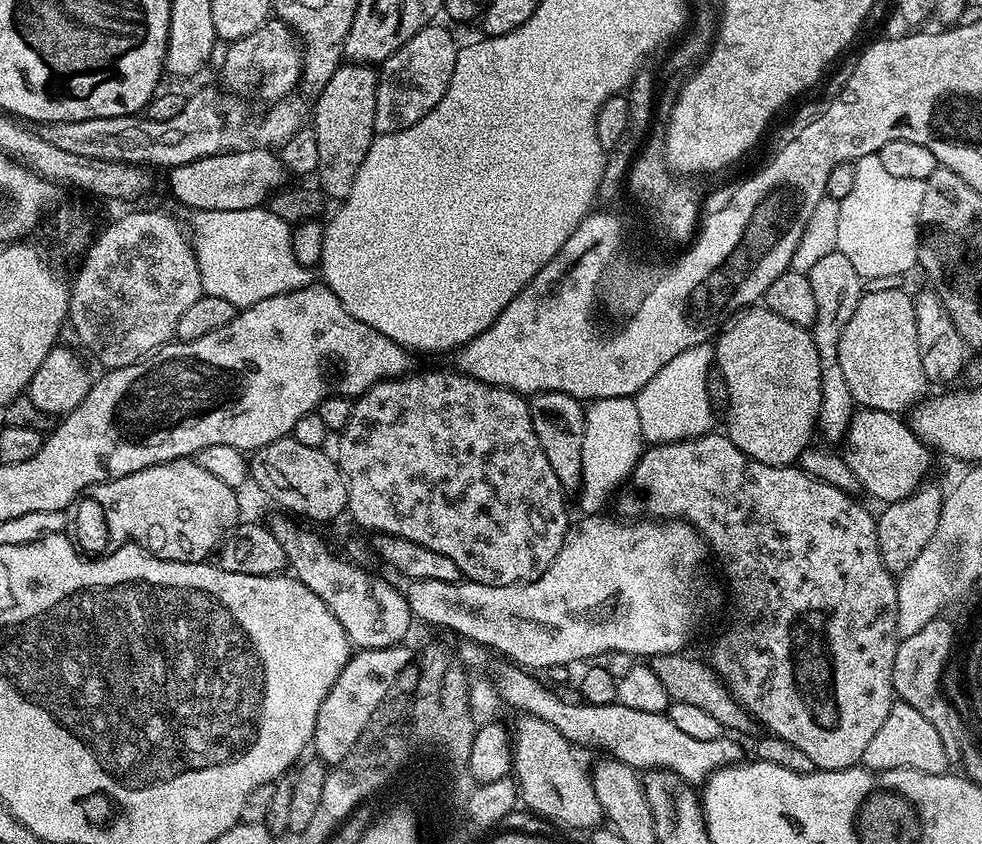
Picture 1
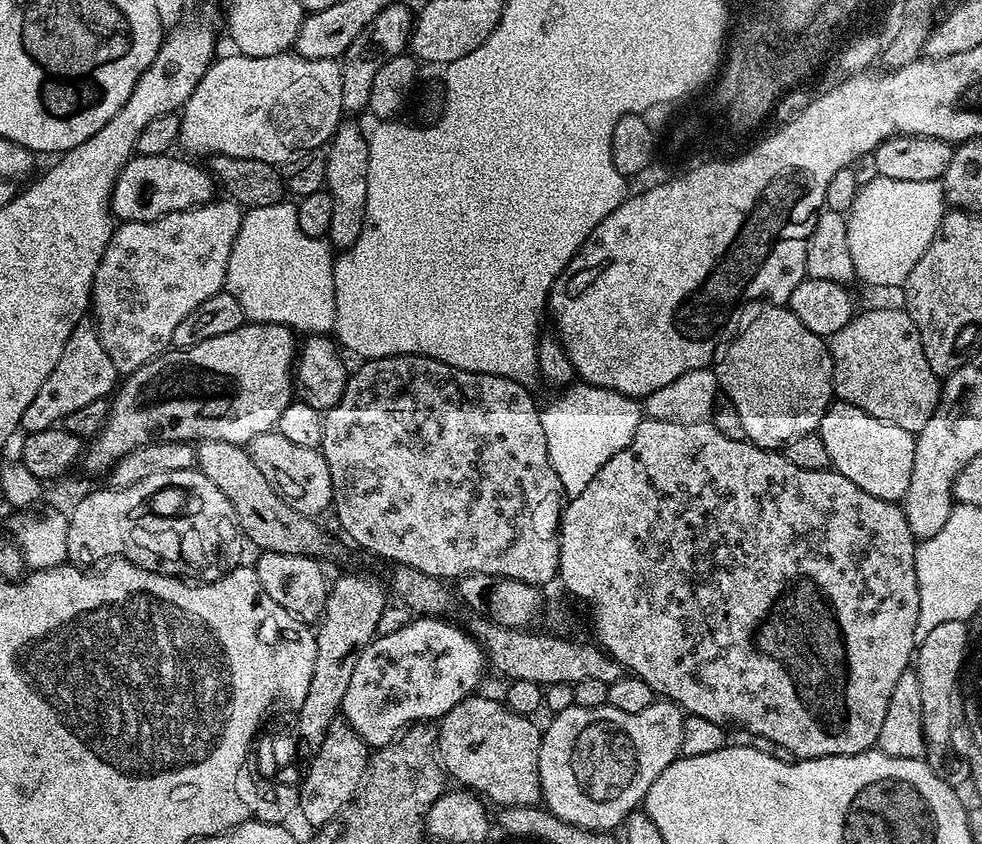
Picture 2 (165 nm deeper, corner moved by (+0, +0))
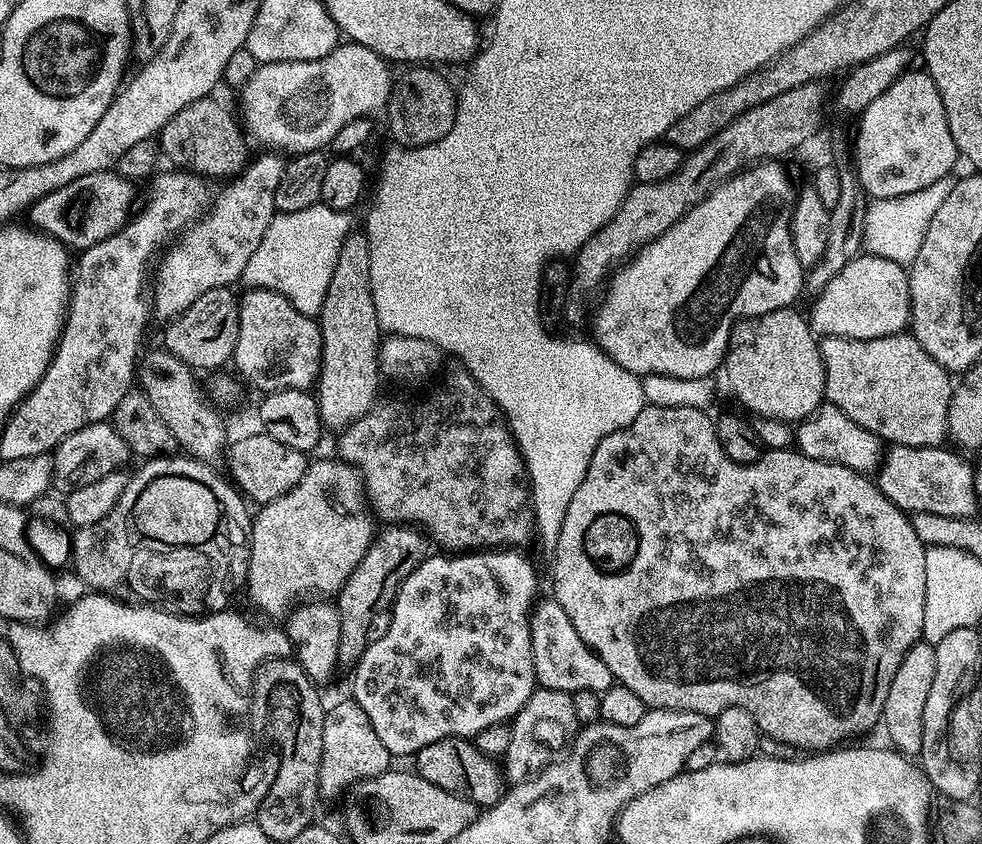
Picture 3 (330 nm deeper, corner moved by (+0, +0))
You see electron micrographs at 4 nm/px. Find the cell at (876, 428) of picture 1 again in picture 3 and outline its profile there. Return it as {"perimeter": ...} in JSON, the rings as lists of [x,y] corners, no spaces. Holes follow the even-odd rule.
{"perimeter":[[[823,403],[816,409],[816,415],[799,421],[794,428],[794,444],[800,453],[815,460],[825,460],[831,464],[841,464],[855,472],[872,474],[879,469],[886,451],[879,436],[858,426],[854,418],[846,418],[842,410],[830,403]]]}

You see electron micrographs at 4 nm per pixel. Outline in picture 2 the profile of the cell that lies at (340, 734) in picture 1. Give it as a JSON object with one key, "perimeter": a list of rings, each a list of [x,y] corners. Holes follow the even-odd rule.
{"perimeter":[[[420,616],[409,619],[407,626],[394,630],[394,634],[377,636],[362,650],[346,698],[342,698],[340,711],[343,719],[362,737],[369,749],[377,750],[392,743],[411,725],[439,721],[458,702],[477,691],[484,676],[486,653],[463,627],[451,624],[448,618]]]}

